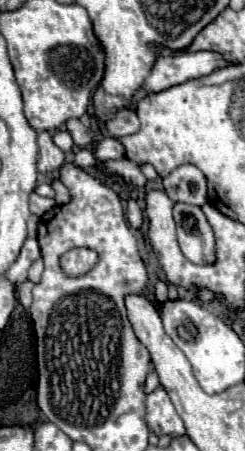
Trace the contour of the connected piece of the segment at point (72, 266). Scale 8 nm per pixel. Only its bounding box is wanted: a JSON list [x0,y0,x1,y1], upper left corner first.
[60,248,98,278]

